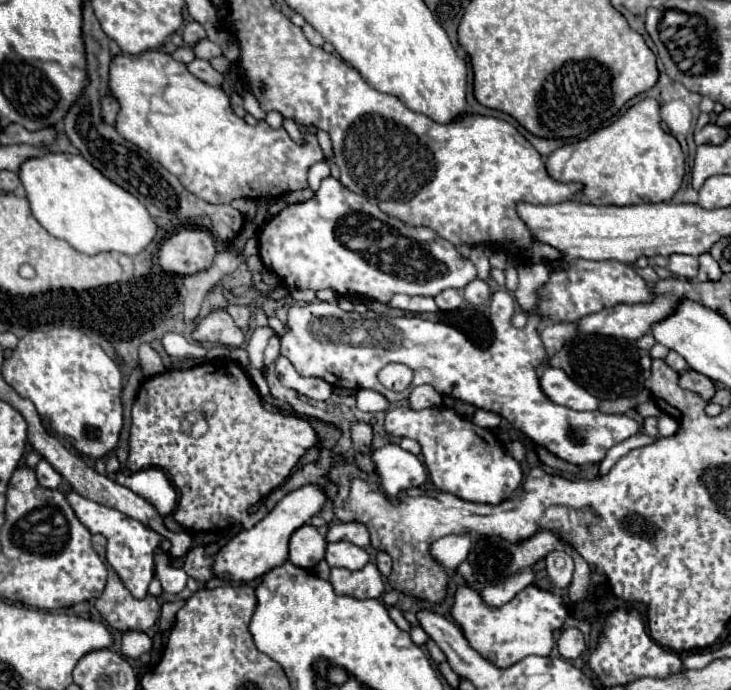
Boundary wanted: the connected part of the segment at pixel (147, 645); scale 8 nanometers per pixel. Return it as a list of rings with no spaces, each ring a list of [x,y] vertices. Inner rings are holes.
[[[129,629],[123,633],[123,655],[125,657],[139,657],[141,653],[151,649],[151,637],[139,629]]]

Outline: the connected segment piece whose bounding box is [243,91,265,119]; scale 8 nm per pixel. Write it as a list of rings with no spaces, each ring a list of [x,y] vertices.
[[[249,91],[243,93],[243,107],[245,107],[245,111],[251,113],[253,117],[257,117],[257,119],[265,119],[265,111],[259,107],[257,99],[255,99]]]

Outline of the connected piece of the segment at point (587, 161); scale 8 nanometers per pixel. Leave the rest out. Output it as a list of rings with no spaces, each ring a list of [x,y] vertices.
[[[643,99],[635,103],[627,113],[623,113],[615,123],[605,129],[595,131],[583,141],[573,145],[563,145],[561,149],[553,151],[545,159],[547,173],[559,183],[581,183],[583,189],[579,195],[587,203],[615,203],[623,207],[627,203],[663,203],[671,201],[671,197],[679,191],[683,175],[685,175],[685,155],[681,151],[679,141],[665,133],[659,119],[659,105],[653,99]]]

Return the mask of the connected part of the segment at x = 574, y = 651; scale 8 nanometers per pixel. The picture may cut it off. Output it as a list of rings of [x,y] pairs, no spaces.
[[[565,629],[557,641],[557,647],[559,647],[561,657],[565,657],[565,659],[579,657],[585,649],[585,641],[581,637],[581,631],[579,629]]]

